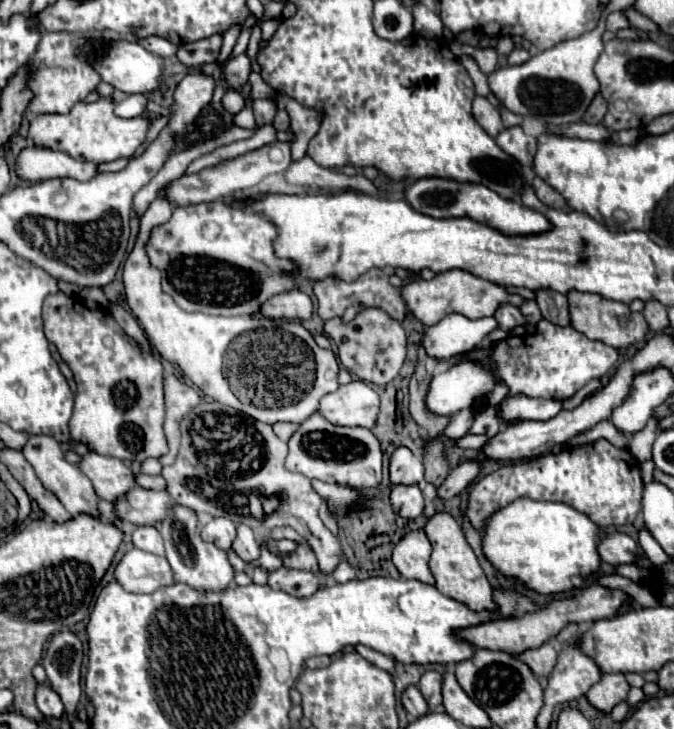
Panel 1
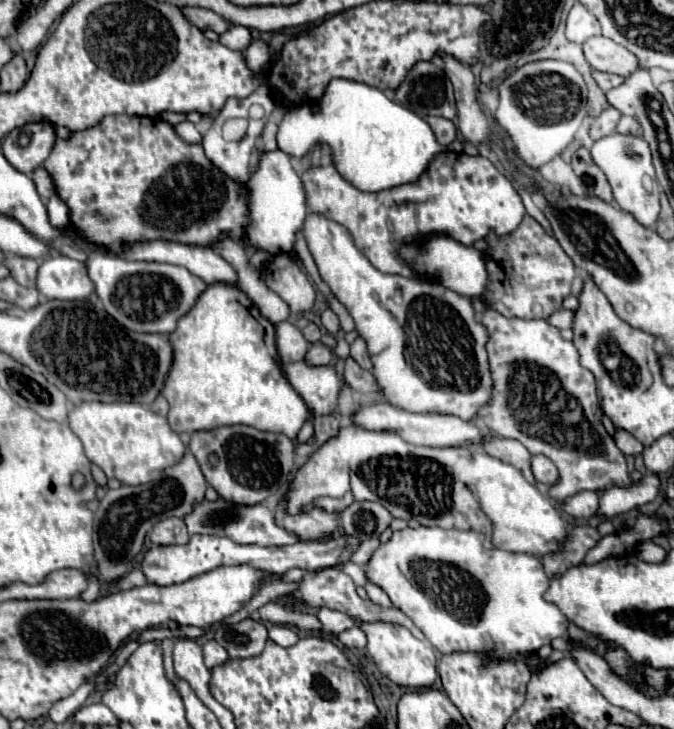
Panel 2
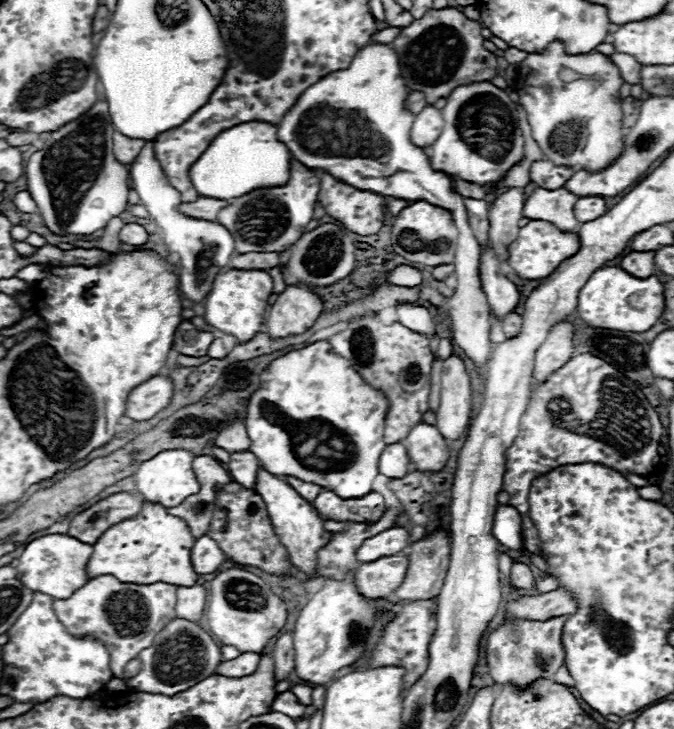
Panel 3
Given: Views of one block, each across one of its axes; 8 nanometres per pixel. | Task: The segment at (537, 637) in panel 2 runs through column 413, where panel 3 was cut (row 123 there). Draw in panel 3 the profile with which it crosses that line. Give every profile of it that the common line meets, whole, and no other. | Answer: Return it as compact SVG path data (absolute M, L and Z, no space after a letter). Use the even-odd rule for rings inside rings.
M560 42L548 46L544 54L528 54L528 58L520 62L516 76L516 92L522 108L526 110L528 124L532 128L532 138L548 160L556 162L556 166L578 164L586 170L596 172L608 166L622 152L622 104L618 98L618 90L622 86L620 82L624 84L620 70L608 56L598 52L570 56L564 54L564 46L560 46Z

